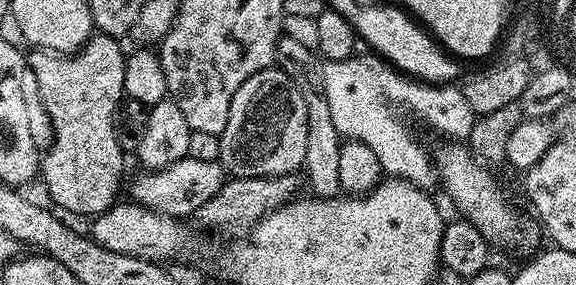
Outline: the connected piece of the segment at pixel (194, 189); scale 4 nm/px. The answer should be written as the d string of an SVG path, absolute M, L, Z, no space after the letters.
M189 156L179 159L175 163L171 163L171 167L166 169L155 169L152 171L141 171L141 174L134 179L133 182L128 182L127 193L129 193L134 202L143 207L147 207L156 213L165 213L168 217L176 217L178 219L192 218L199 211L199 207L203 207L203 203L207 203L207 199L212 199L219 187L223 187L227 180L225 168L222 167L220 160L212 161L211 163L203 163L203 159L191 159Z

